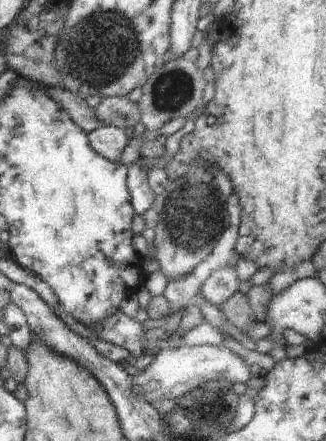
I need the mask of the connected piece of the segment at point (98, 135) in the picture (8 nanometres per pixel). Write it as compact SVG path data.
M103 126L87 134L89 144L104 159L120 163L120 154L129 145L129 132L113 126Z

